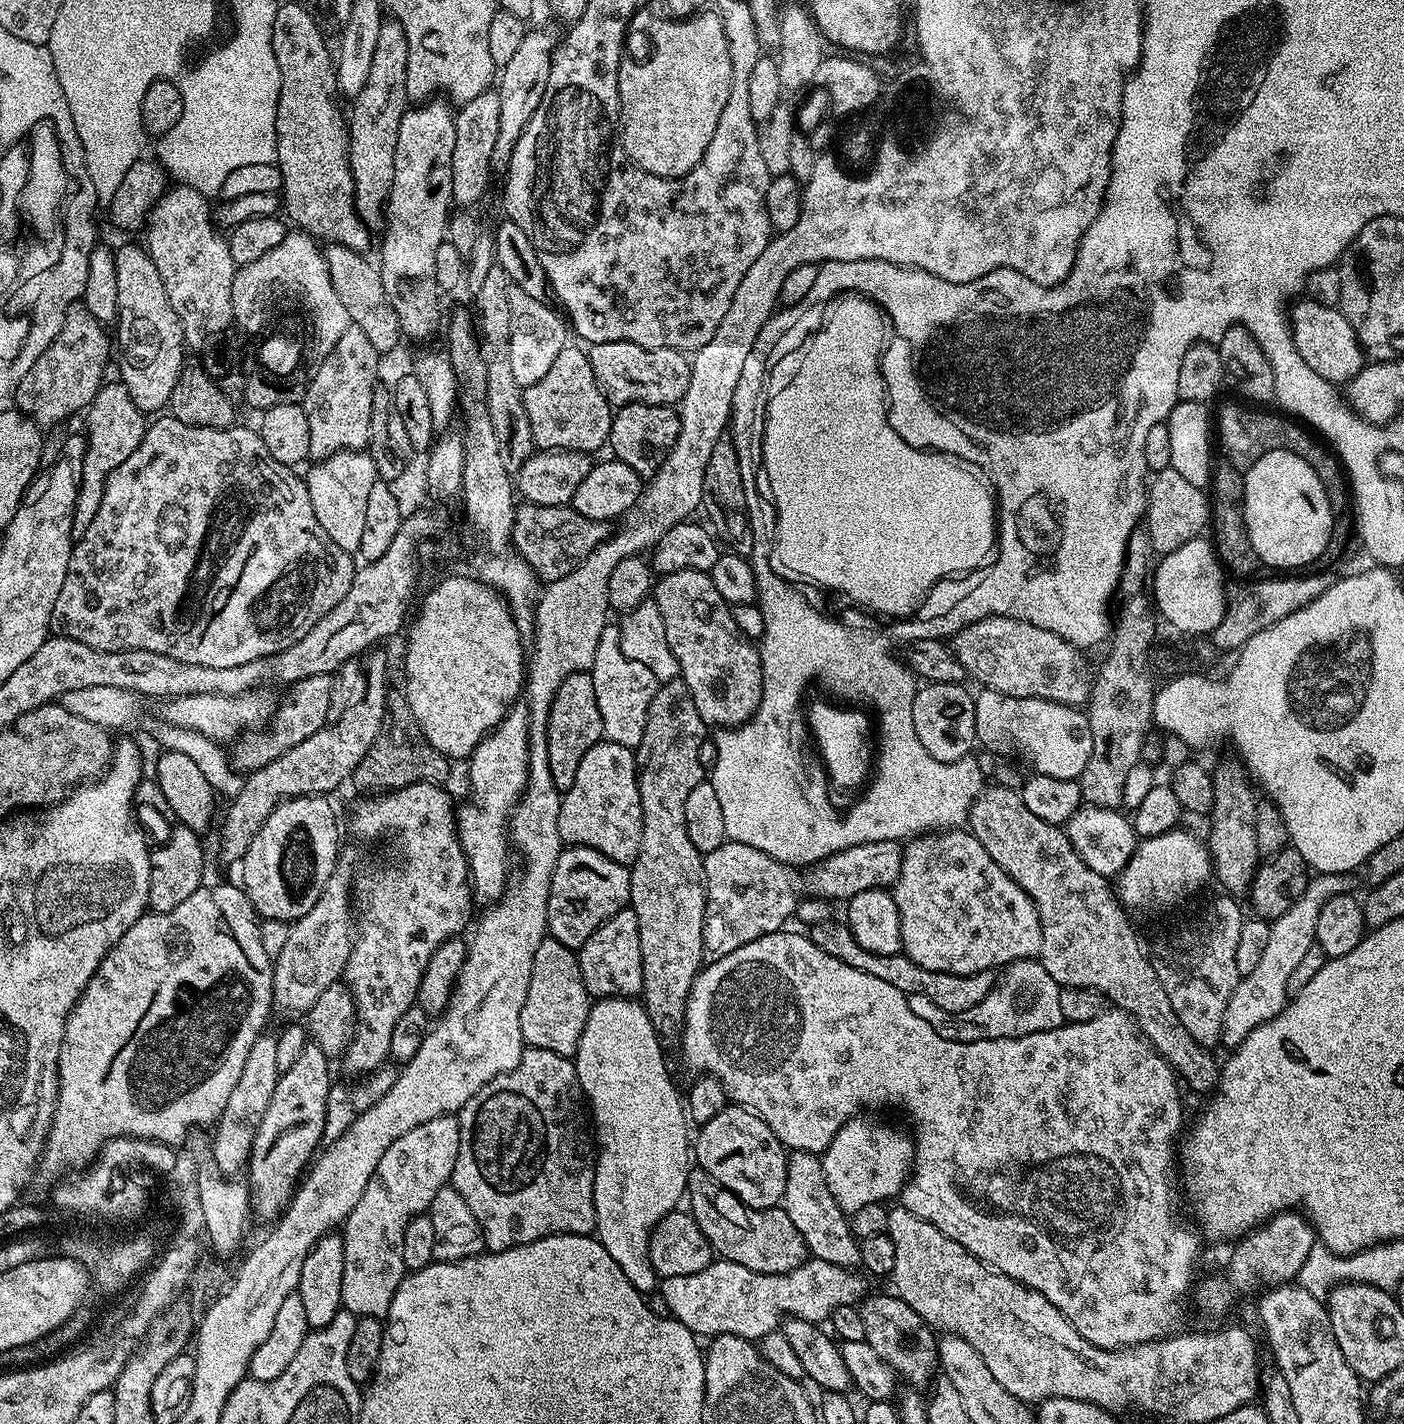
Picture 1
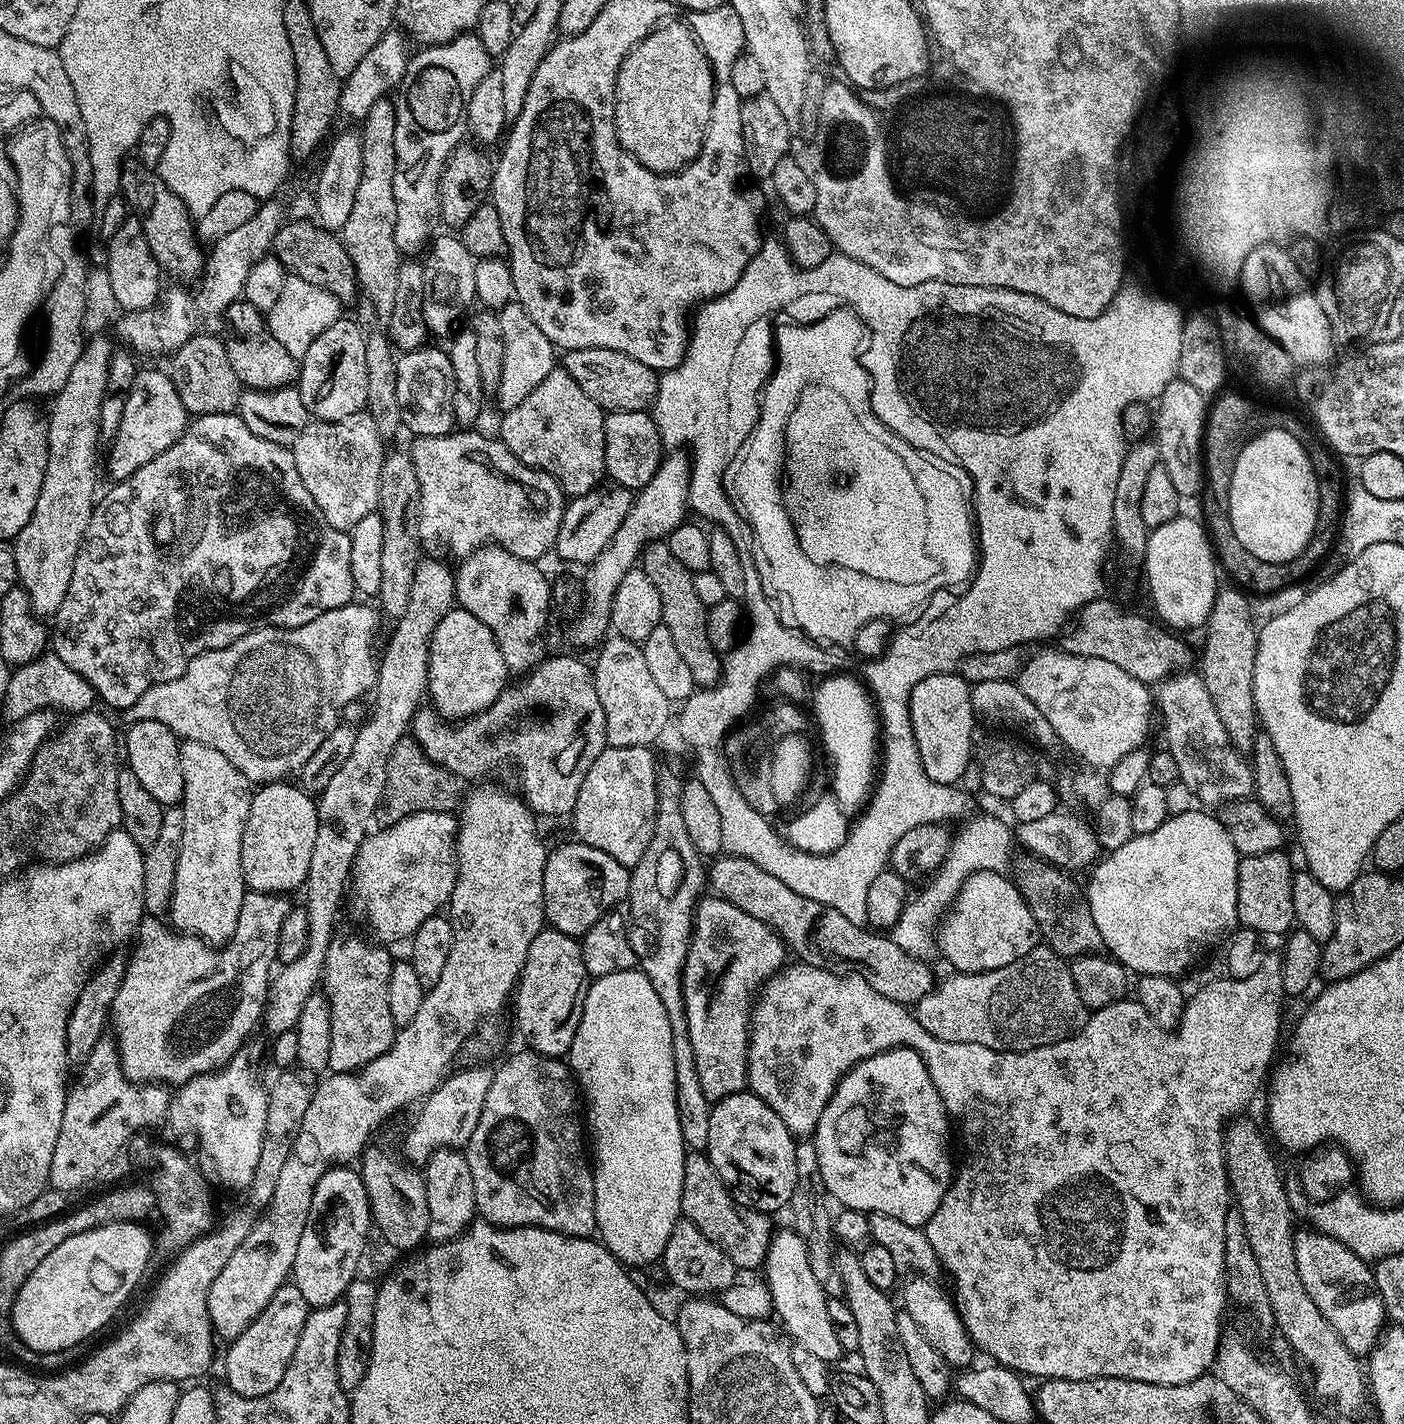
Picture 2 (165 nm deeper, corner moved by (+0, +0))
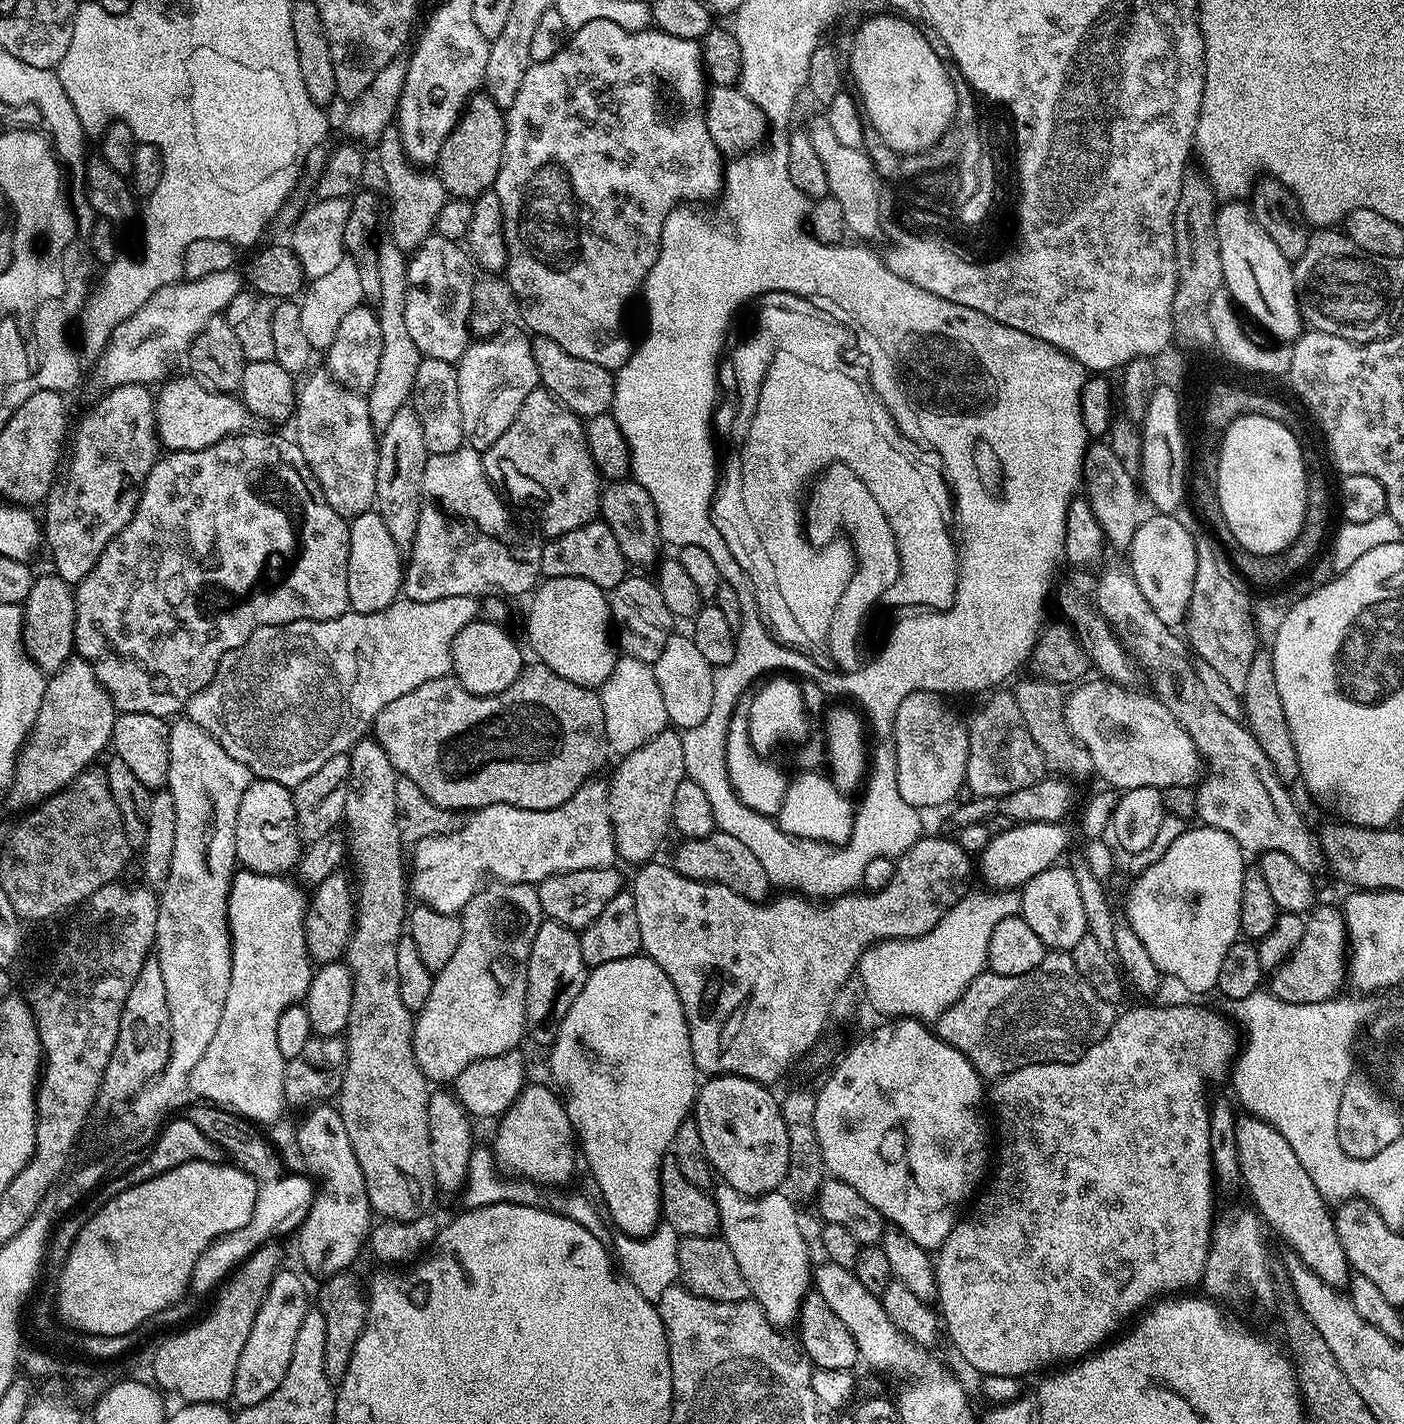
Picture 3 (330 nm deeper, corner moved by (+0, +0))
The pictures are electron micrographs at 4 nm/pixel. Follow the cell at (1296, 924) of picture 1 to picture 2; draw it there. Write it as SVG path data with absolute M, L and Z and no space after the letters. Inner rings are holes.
M1265 955L1262 966L1258 966L1258 974L1250 974L1250 978L1238 978L1237 980L1223 978L1224 980L1212 980L1209 984L1202 985L1193 996L1191 993L1187 997L1184 1005L1184 1013L1180 1015L1180 1022L1171 1030L1159 1028L1154 1022L1154 1018L1150 1018L1150 1014L1146 1014L1146 1010L1137 1000L1134 998L1125 998L1105 1008L1095 1009L1082 1026L1082 1030L1075 1032L1070 1038L1059 1040L1050 1046L1038 1046L1034 1050L1026 1050L1025 1052L999 1052L998 1050L990 1050L990 1046L978 1046L970 1042L946 1042L942 1038L934 1038L934 1034L922 1030L922 1026L916 1021L915 1015L905 1005L894 1002L882 994L878 994L878 990L874 990L874 986L870 986L870 982L866 982L861 976L831 972L807 962L792 963L781 968L779 972L772 973L764 981L762 991L755 997L754 1007L750 1012L750 1027L748 1030L748 1088L755 1096L762 1098L762 1102L766 1102L766 1106L770 1106L770 1110L774 1110L774 1114L778 1114L778 1118L782 1118L782 1122L792 1132L793 1137L808 1138L815 1133L818 1126L818 1118L822 1118L822 1110L826 1110L826 1106L830 1102L830 1098L834 1094L838 1082L855 1064L859 1064L860 1061L870 1058L874 1054L888 1052L891 1048L913 1048L919 1054L934 1082L934 1086L938 1090L938 1094L942 1098L942 1102L946 1106L951 1123L955 1127L956 1124L960 1127L960 1140L964 1143L965 1154L968 1155L961 1164L959 1161L958 1167L954 1172L952 1184L946 1190L946 1198L942 1198L942 1206L938 1206L938 1210L934 1210L934 1214L925 1222L923 1229L926 1238L930 1242L930 1246L934 1246L934 1254L940 1259L941 1269L945 1273L948 1271L948 1276L952 1279L953 1286L956 1287L956 1292L954 1291L954 1303L956 1309L960 1312L960 1317L966 1326L966 1330L970 1334L972 1343L979 1351L981 1348L988 1355L985 1357L989 1361L1001 1364L1003 1368L1011 1368L1012 1371L1021 1373L1025 1377L1036 1376L1035 1378L1046 1380L1126 1378L1134 1382L1154 1382L1162 1386L1178 1386L1186 1382L1194 1382L1194 1378L1205 1375L1215 1365L1216 1350L1220 1347L1222 1339L1220 1323L1224 1320L1224 1307L1229 1307L1230 1304L1228 1287L1226 1286L1226 1278L1224 1277L1226 1214L1230 1207L1228 1171L1224 1165L1224 1129L1229 1120L1241 1115L1245 1111L1244 1107L1251 1102L1252 1095L1260 1088L1260 1083L1263 1080L1265 1083L1266 1077L1269 1075L1270 1069L1273 1067L1274 1061L1278 1056L1276 1047L1280 1044L1280 1015L1283 1014L1284 1003L1286 1003L1284 987L1282 986L1282 962L1279 955Z

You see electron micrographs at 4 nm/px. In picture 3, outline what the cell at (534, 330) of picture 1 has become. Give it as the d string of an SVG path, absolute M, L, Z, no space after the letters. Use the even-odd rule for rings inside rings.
M505 326L498 334L487 338L473 339L454 364L458 378L458 403L462 405L464 442L467 447L474 448L481 454L491 444L498 442L498 438L502 438L502 434L506 434L506 429L510 426L510 422L514 422L522 402L526 402L528 395L540 384L540 375L538 366L534 362L529 333L523 327L520 327L521 329L512 327Z

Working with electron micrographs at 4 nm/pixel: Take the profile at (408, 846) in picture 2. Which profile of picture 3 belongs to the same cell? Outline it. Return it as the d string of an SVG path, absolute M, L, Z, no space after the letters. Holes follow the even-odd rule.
M593 778L578 789L574 794L574 798L570 798L565 804L557 808L551 808L550 810L526 810L525 808L515 808L509 804L495 804L494 806L477 808L465 819L463 828L459 828L458 831L451 832L445 836L431 836L430 838L420 841L410 852L410 892L415 899L416 896L420 899L417 901L419 901L421 905L438 910L442 914L454 916L464 911L464 908L470 902L470 898L474 898L474 894L485 887L486 881L489 878L502 884L530 884L536 886L539 885L541 880L550 878L554 874L562 874L570 870L610 868L617 863L617 860L616 838L614 836L614 830L612 829L612 815L608 809L608 786L603 779L600 781L600 778Z

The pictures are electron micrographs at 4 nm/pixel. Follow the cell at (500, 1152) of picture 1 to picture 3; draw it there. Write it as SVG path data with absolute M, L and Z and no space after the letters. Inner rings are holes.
M532 1083L524 1087L507 1112L499 1117L496 1141L491 1141L490 1147L501 1172L541 1186L564 1186L576 1172L578 1137L572 1130L563 1099L549 1088Z

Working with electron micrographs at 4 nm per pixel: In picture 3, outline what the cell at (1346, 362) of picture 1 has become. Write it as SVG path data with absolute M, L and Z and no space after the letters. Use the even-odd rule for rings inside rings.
M1224 202L1217 207L1216 233L1220 239L1224 287L1227 288L1233 301L1241 309L1244 307L1270 335L1277 336L1277 341L1295 342L1302 331L1302 317L1300 304L1296 300L1292 264L1284 257L1282 250L1278 250L1276 243L1270 239L1270 234L1266 234L1266 230L1258 226L1258 222L1252 217L1249 205L1244 202Z

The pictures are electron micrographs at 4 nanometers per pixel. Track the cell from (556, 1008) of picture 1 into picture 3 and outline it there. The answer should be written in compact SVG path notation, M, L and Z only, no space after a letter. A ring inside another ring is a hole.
M545 919L534 934L534 946L528 959L526 978L526 1018L524 1031L527 1039L550 1046L558 1038L562 1018L574 1006L574 998L582 991L590 969L582 962L582 946L577 929L562 926L557 920Z

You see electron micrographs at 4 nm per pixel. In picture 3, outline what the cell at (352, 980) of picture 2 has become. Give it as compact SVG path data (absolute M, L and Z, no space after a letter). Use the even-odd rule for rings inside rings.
M362 739L350 749L350 778L348 779L348 793L344 799L343 823L345 825L348 824L348 828L346 827L346 839L348 841L348 852L350 853L350 864L352 860L352 868L356 871L356 876L354 875L356 926L352 929L352 937L348 943L346 953L346 963L348 969L352 972L352 981L354 982L354 994L350 1002L348 1026L342 1036L344 1047L348 1049L348 1061L344 1067L342 1086L338 1093L338 1101L340 1100L338 1111L342 1118L342 1123L346 1126L346 1135L350 1137L350 1146L354 1146L354 1158L358 1158L358 1166L364 1175L366 1194L373 1213L377 1217L386 1220L413 1220L419 1216L429 1215L433 1211L431 1209L432 1203L435 1202L436 1196L438 1197L438 1189L434 1178L434 1166L430 1162L430 1126L428 1125L430 1082L422 1074L422 1070L414 1058L414 1050L412 1049L413 1013L406 1010L406 1005L402 1003L402 994L398 994L398 942L400 937L405 935L406 932L406 917L410 911L410 903L408 904L408 900L410 901L410 880L406 875L406 848L400 839L400 831L398 830L396 799L394 798L397 779L398 773L394 770L390 758L386 758L386 750L382 750L382 746L376 739Z

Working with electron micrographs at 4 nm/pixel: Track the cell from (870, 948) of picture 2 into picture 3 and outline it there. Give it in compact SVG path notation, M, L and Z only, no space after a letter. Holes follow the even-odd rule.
M717 830L706 838L681 839L679 843L676 853L670 857L670 863L678 874L691 880L704 880L707 884L721 884L747 900L764 902L769 899L770 885L766 870L762 870L758 857L742 846L738 838Z

